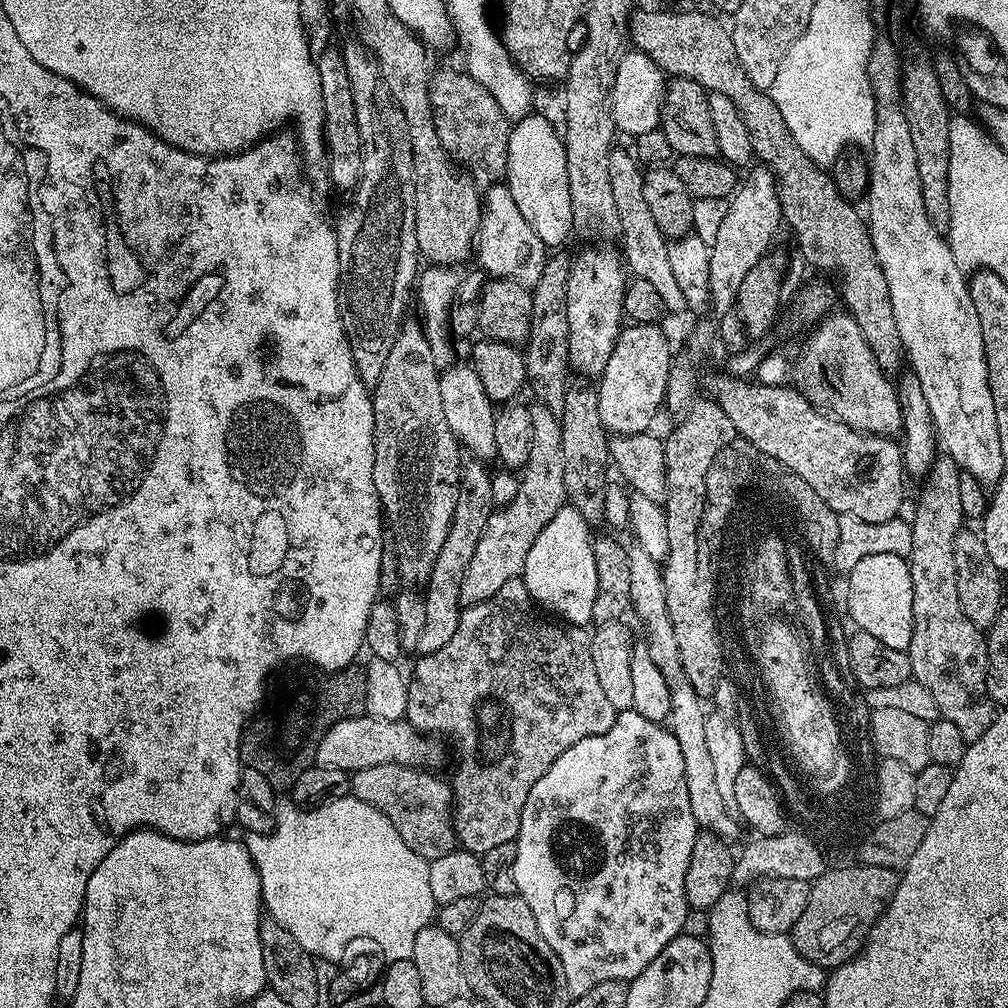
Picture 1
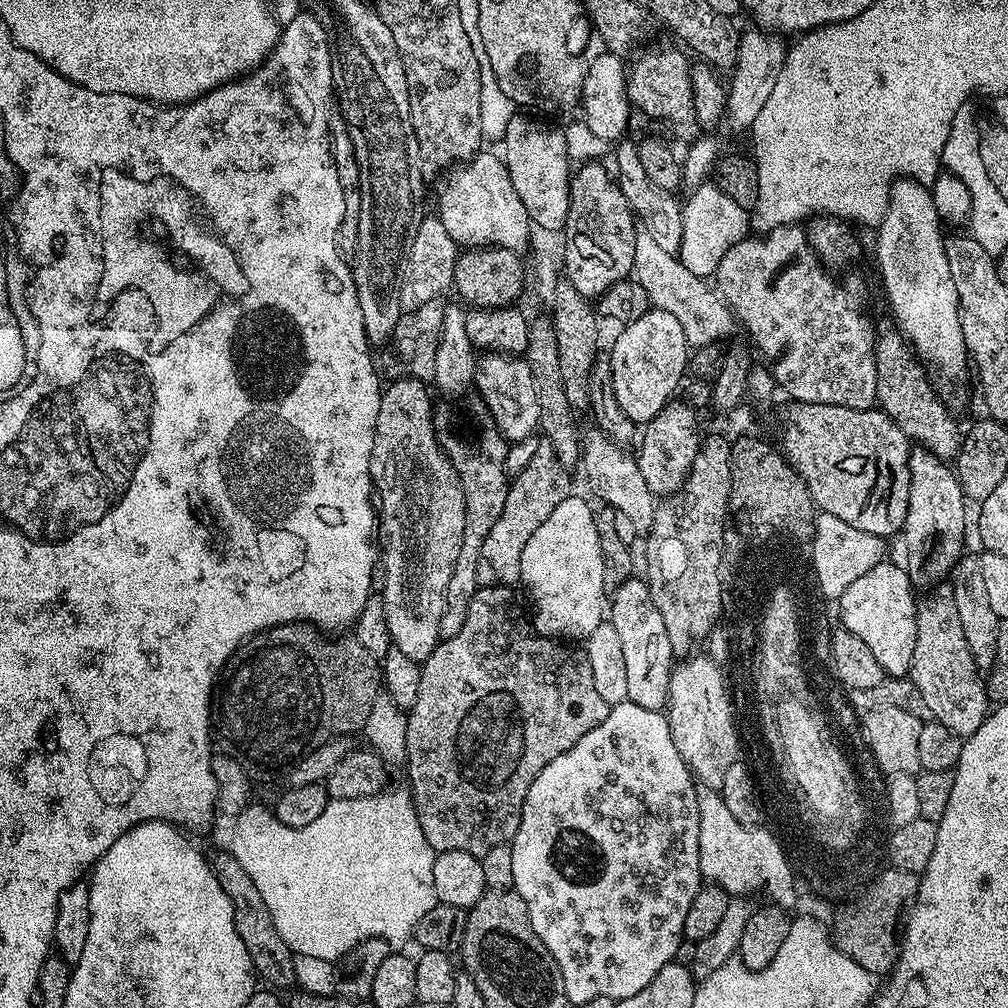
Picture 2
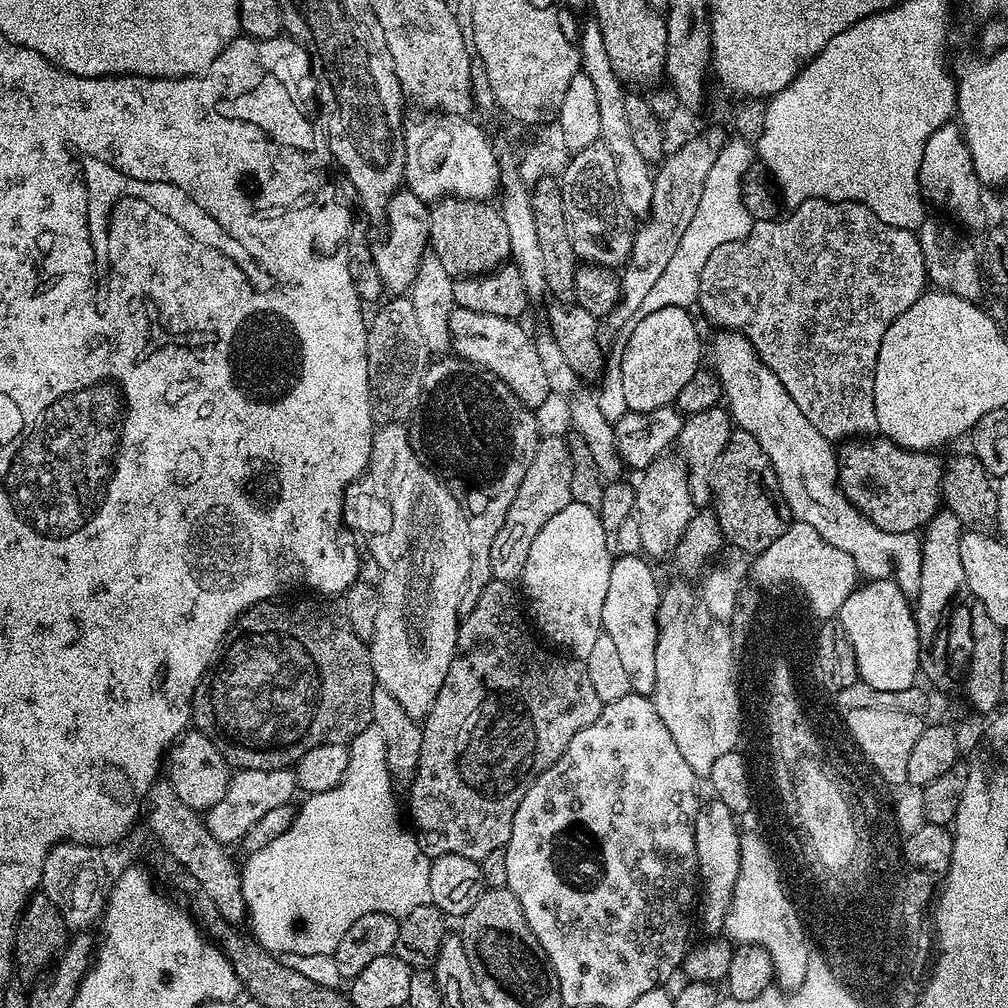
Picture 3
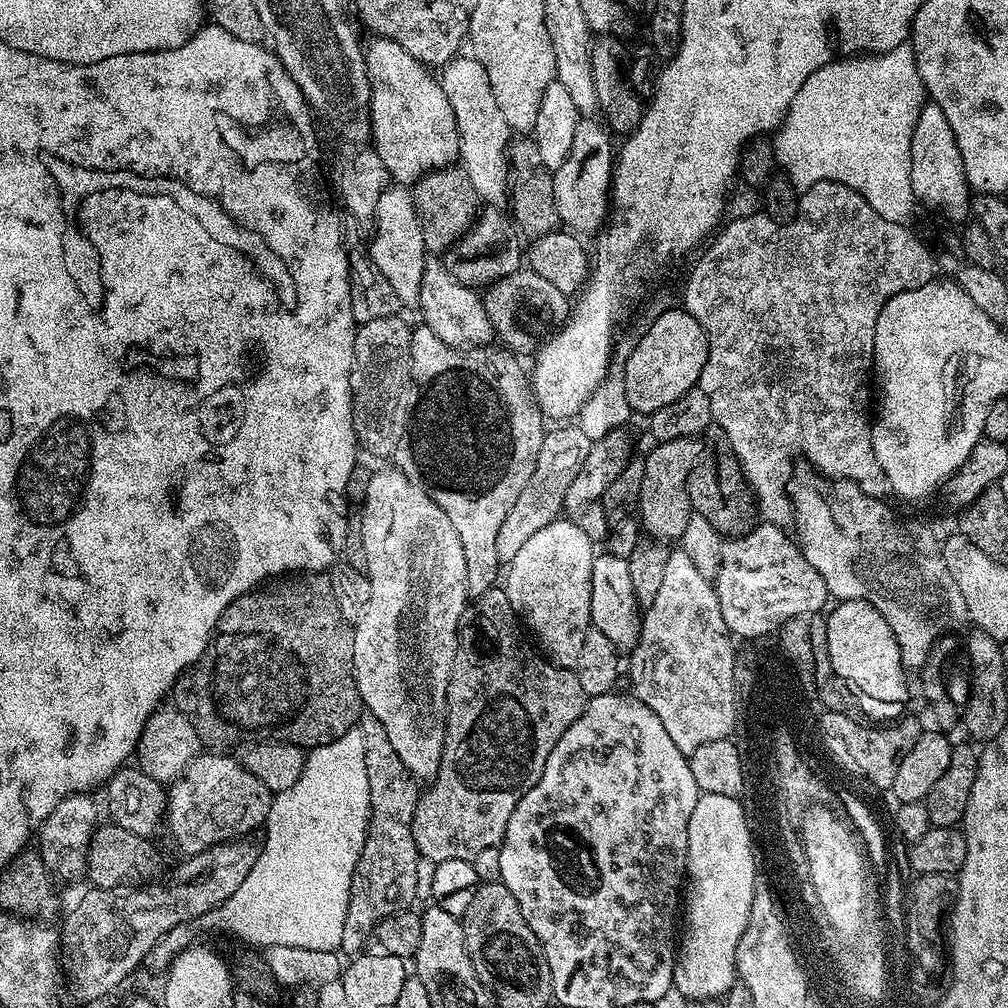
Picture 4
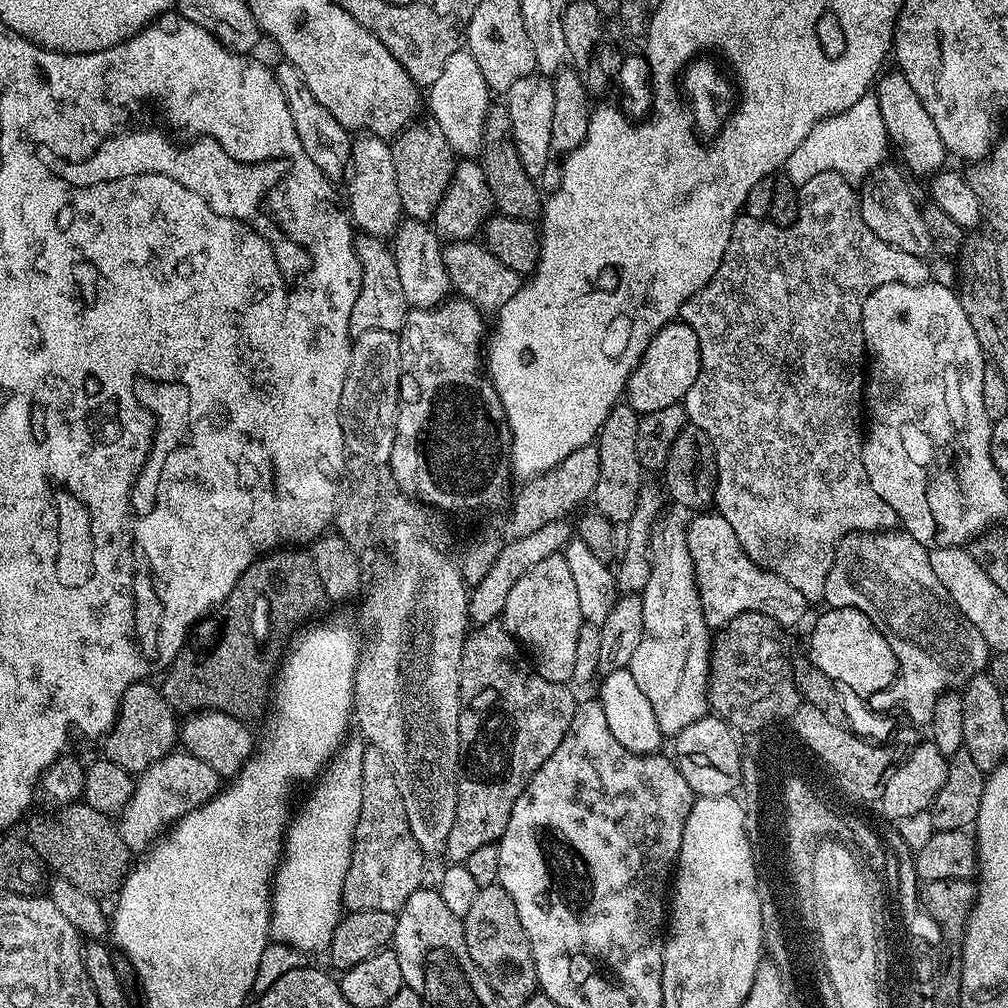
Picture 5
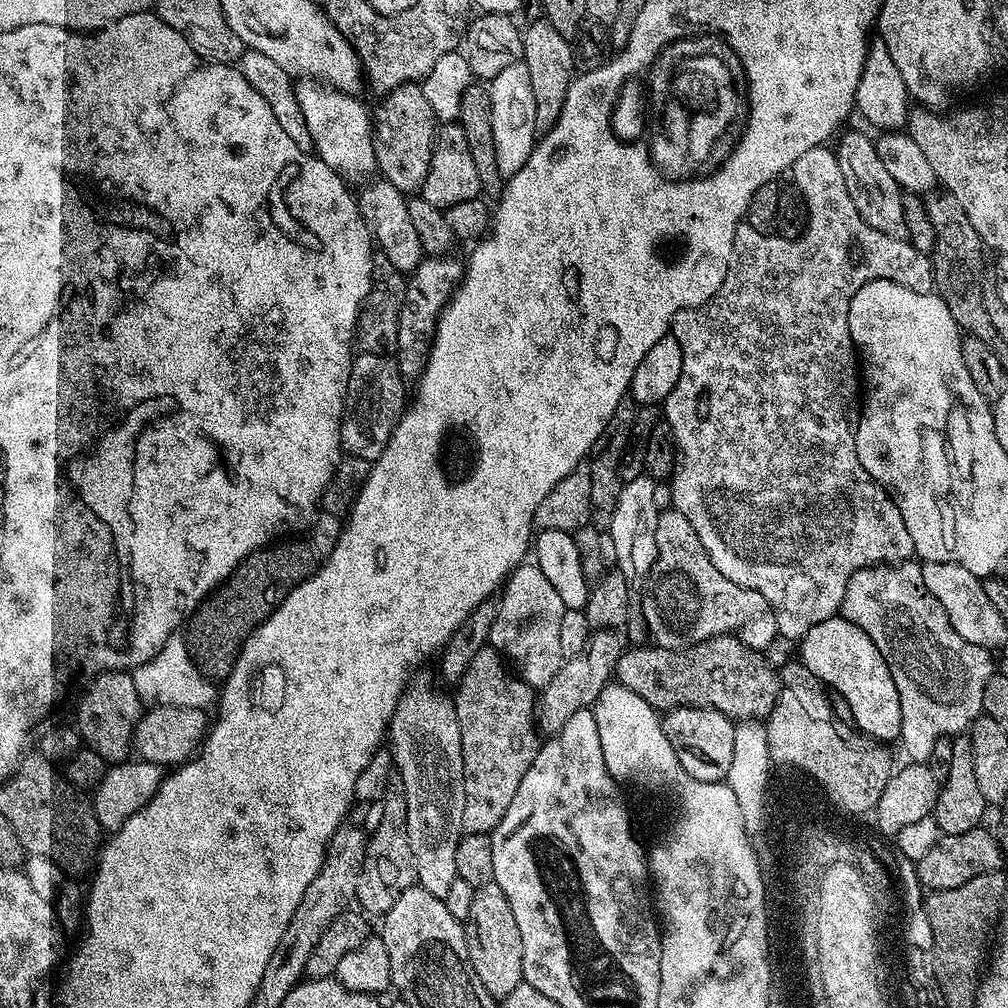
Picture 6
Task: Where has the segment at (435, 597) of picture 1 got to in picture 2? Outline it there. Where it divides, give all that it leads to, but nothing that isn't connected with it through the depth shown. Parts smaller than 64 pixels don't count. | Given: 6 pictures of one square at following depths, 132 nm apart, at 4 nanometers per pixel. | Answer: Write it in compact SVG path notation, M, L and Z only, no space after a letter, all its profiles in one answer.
M464 394L459 398L444 398L432 410L432 425L436 431L436 441L450 458L460 479L462 494L466 502L466 530L462 530L462 550L458 550L458 562L454 562L454 574L446 586L446 602L442 610L440 634L445 640L454 638L466 622L466 610L478 587L478 554L482 542L490 534L502 506L506 506L506 494L510 477L506 468L510 441L498 430L484 397L479 394Z

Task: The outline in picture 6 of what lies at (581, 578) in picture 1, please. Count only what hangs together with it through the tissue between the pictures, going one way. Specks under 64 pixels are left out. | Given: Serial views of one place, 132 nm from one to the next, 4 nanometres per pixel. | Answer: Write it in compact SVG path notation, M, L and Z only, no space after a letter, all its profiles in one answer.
M534 562L521 564L502 585L489 641L491 647L501 657L507 658L510 664L512 659L511 667L533 690L544 689L564 664L566 658L562 654L561 627L565 611L558 590L554 590L546 574L542 574Z

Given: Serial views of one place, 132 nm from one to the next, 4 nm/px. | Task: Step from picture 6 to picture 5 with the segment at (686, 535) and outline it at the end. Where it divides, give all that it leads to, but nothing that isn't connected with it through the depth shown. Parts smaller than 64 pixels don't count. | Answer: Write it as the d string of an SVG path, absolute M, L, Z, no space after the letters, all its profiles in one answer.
M712 510L693 516L696 517L686 524L688 553L692 559L700 610L709 629L719 630L731 624L743 612L758 612L781 626L796 624L803 618L806 607L803 594L794 590L790 582L755 564L738 542L734 530L730 530L730 522Z

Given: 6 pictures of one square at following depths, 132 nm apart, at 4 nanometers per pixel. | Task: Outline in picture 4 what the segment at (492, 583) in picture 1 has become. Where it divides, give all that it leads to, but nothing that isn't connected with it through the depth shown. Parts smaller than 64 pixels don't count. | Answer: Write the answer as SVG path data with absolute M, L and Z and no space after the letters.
M564 422L553 430L545 431L542 438L542 450L538 450L538 462L534 462L534 474L530 474L530 482L518 494L518 502L514 502L510 514L506 514L506 522L498 529L498 558L507 562L518 554L518 549L527 542L542 526L550 526L550 522L561 519L564 509L566 490L577 477L582 464L589 453L592 440L580 429L579 423Z

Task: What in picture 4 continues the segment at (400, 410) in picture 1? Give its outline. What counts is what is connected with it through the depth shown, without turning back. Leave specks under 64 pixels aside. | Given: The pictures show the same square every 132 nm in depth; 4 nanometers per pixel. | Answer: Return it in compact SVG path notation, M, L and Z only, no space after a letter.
M388 466L379 472L373 471L362 497L364 509L360 512L360 529L358 535L361 544L366 550L369 563L368 581L370 582L370 602L368 610L361 614L355 621L352 633L354 634L354 678L358 682L358 694L363 702L367 715L371 719L382 722L382 728L386 730L386 738L390 738L390 746L394 746L394 752L398 758L402 758L402 764L417 782L430 782L438 774L442 762L442 750L446 738L446 722L448 721L448 683L452 681L452 667L460 641L460 619L464 609L470 603L468 587L466 586L466 554L462 554L462 542L458 542L458 530L446 518L442 506L434 502L432 495L422 490L406 474L402 474L395 466Z

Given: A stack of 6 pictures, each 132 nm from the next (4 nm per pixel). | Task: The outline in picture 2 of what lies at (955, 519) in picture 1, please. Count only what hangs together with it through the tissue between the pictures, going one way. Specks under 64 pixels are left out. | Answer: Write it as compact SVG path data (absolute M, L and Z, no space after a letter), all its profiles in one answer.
M937 587L916 606L918 634L914 638L914 658L910 679L930 706L935 723L954 730L962 738L975 734L988 716L990 701L982 669L974 662L970 646L966 646L966 633L958 619L958 606L954 606L951 587Z

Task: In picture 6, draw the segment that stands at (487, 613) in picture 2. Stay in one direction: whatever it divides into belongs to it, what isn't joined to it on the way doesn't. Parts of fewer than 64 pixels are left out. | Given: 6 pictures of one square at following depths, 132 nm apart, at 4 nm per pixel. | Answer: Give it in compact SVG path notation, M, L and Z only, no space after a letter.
M485 646L471 659L470 666L454 688L464 763L462 826L467 834L490 834L496 829L498 822L502 822L502 814L506 814L506 806L510 806L510 801L514 799L518 782L522 782L526 770L530 770L530 762L534 762L536 751L542 743L537 727L537 693L519 675L509 671L506 664L504 669L503 663L505 661L495 648Z

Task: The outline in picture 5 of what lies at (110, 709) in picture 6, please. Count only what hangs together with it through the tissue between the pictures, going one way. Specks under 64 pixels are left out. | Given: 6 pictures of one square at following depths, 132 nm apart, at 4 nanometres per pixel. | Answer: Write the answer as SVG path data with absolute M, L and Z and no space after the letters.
M152 682L131 684L122 694L120 714L116 725L103 737L103 755L127 772L139 774L147 770L155 760L160 760L173 751L178 744L178 716L168 705L163 691Z

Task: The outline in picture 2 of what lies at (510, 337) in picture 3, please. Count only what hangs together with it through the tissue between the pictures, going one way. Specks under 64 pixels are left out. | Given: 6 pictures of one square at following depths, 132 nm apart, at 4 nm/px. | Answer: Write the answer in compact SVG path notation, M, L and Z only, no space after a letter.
M503 352L481 355L476 366L474 388L484 397L498 430L508 441L525 439L539 429L538 390L534 390L534 378L527 359Z

